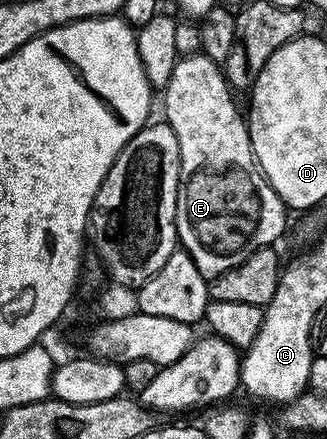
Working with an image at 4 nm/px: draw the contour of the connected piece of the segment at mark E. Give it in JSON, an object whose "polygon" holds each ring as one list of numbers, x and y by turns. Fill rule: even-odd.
{"polygon":[[203,54,179,57,174,66,174,74,170,74,170,82,162,90,162,96,164,96,163,119,174,130,174,134,178,138,178,146,180,147,180,181,178,182,178,202,176,203,176,238,179,247,183,251,188,252,190,258,194,258,194,266,198,266,198,270,209,278,221,276,226,270,246,262,246,258,250,258,250,254,254,254,260,248,275,245,277,243,275,240,284,232,284,212,286,213,286,206,280,201,278,194,270,186,270,182,265,178,263,172,260,171,259,164,256,163,256,155,252,153,248,125,241,109,240,112,236,109,236,100,232,95,234,95,233,89,228,81,224,79,221,65,214,63,210,57]]}

